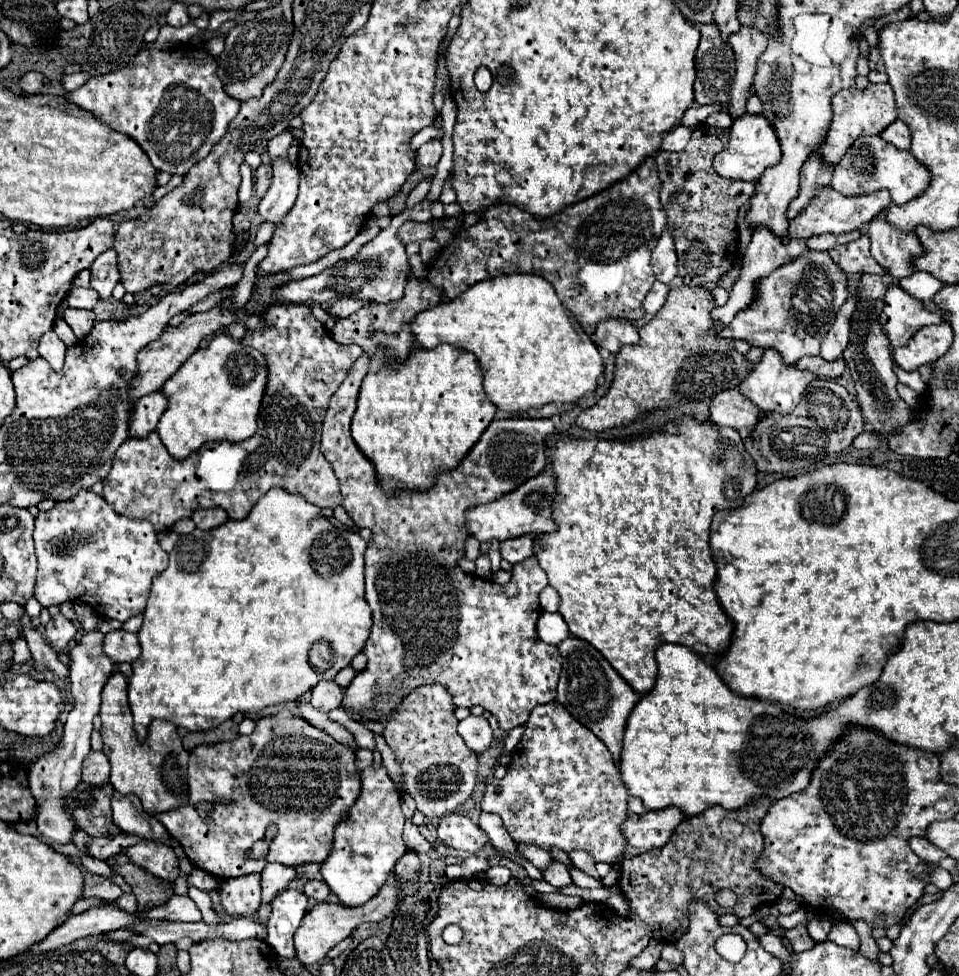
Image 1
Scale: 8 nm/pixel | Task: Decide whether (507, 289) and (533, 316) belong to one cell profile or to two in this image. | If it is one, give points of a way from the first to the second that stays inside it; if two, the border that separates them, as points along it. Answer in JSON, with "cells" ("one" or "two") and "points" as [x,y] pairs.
{"cells":"one","points":[[513,307]]}

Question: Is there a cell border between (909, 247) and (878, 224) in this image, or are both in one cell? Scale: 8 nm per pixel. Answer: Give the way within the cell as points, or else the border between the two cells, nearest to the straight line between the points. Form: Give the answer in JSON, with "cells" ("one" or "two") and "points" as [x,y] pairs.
{"cells":"one","points":[[905,251],[890,250]]}

